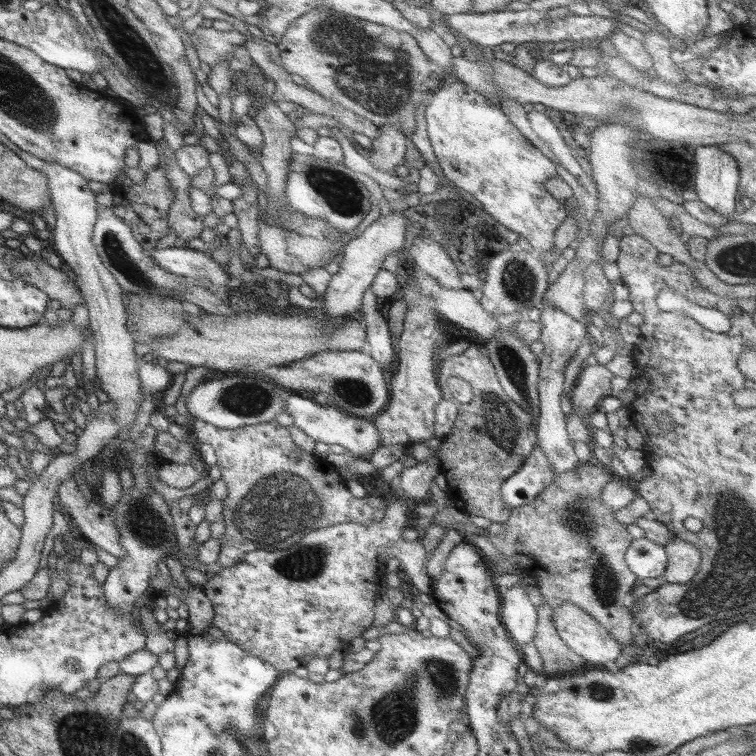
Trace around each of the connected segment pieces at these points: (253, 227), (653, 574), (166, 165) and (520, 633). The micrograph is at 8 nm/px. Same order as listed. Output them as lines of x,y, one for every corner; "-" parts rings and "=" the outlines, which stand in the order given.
247,182
241,188
241,196
237,196
233,202
233,210
231,214
235,214
237,218
237,230
241,232
241,242
243,246
249,250
249,254
253,258
259,258
259,250
257,250
257,220
259,220
259,204
257,204
257,188
=
633,538
625,550
625,564
639,580
659,578
667,566
665,548
647,538
=
163,138
155,140
153,146
157,148
157,158
159,158
155,168
165,172
167,184
173,194
173,202
165,216
167,226
171,230
169,234
177,236
177,246
185,246
185,242
189,242
191,238
199,238
199,234
203,230
203,218
193,212
191,202
189,202
191,178
177,166
175,154
169,150
169,146
=
519,586
509,588
501,596
501,606
499,606
499,622
517,650
521,650
525,644
533,640
537,624
537,610
527,600
525,590
527,588

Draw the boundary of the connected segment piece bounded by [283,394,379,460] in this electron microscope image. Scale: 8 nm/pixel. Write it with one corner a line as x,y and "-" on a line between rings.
287,394
283,410
291,416
293,426
299,428
305,436
309,436
315,444
323,442
327,446
341,446
341,448
345,448
347,454
353,454
355,460
369,460
371,452
379,448
377,430
375,430
373,422
367,422
367,418
349,416
331,404
321,406
315,400
307,400
307,396
297,396
297,394

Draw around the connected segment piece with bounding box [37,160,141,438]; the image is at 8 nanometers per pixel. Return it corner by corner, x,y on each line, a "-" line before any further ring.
41,160
43,168
37,170
45,176
45,186
49,194
49,204
55,214
55,228
53,228
53,252
61,258
63,264
71,268
75,274
75,284
83,294
83,304
89,314
89,332
93,334
93,348
95,348
95,376
99,382
99,396
105,400
115,402
115,424
119,426
121,438
127,438
127,430
135,418
137,406
141,404
139,398
139,382
137,382
137,354
133,352
133,336
129,334
127,326
127,310
123,304
123,290
115,282
113,274
103,266
103,262
97,258
97,250
91,242
93,226
97,222
97,202
95,194
87,188
87,180
53,162
53,160

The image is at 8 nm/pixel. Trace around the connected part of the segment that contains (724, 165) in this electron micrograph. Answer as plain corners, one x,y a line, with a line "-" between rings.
705,144
693,146
695,154
695,194
705,206
735,218
733,204
737,202
735,194
739,186
739,166
731,154
721,150
721,146

